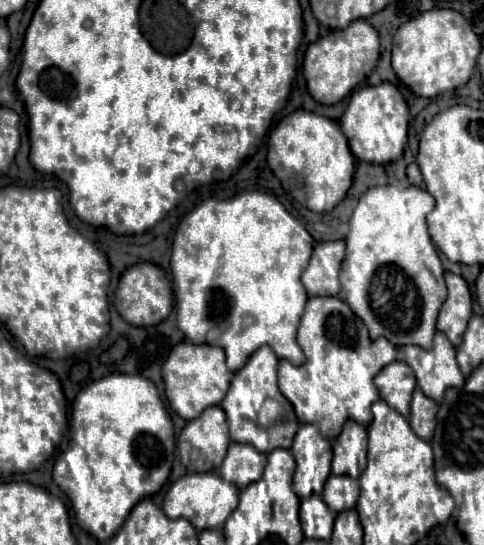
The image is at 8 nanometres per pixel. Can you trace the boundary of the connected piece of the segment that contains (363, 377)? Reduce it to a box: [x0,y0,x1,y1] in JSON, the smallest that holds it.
[279,296,397,440]

